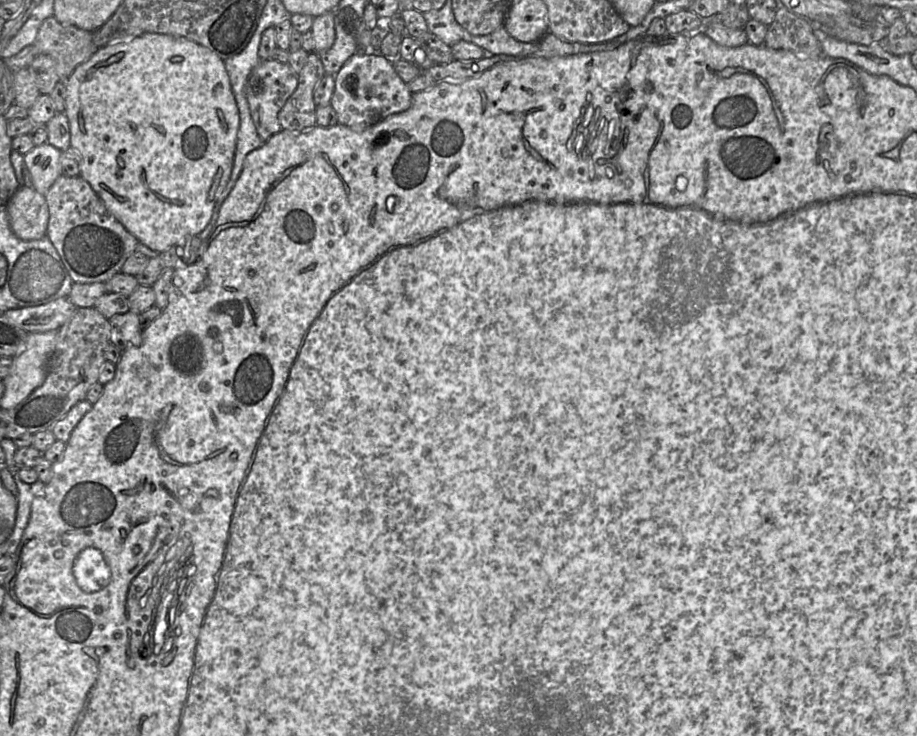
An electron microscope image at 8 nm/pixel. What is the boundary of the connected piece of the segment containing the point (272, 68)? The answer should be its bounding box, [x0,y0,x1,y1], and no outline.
[245,60,298,143]

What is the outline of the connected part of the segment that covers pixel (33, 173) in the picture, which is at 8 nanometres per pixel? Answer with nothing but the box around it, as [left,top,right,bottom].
[24,142,61,195]

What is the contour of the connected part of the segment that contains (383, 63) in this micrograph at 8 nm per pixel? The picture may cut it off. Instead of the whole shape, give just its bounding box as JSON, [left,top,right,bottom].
[330,52,412,129]

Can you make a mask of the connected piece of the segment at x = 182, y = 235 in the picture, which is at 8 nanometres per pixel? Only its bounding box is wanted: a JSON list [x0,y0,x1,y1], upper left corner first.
[64,33,239,252]

